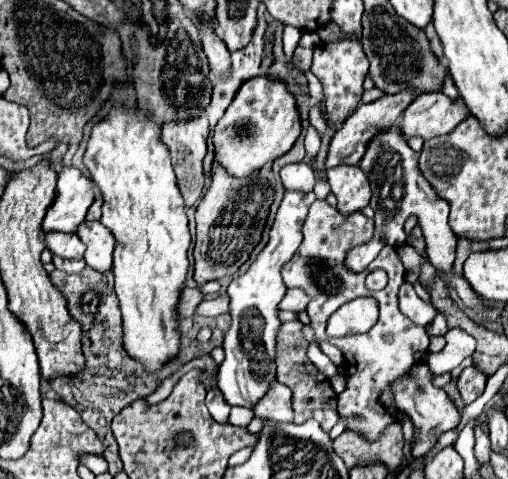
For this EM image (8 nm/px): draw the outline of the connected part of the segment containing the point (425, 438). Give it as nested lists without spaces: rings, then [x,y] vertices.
[[[415,364],[415,368],[411,370],[409,376],[403,376],[401,380],[397,380],[393,384],[393,394],[395,394],[395,404],[401,412],[405,412],[409,416],[409,420],[413,422],[413,428],[419,430],[419,436],[415,440],[415,446],[411,450],[411,454],[415,458],[423,458],[441,438],[441,434],[455,430],[461,422],[461,414],[455,408],[455,404],[449,400],[449,396],[445,394],[443,388],[435,388],[433,386],[433,374],[429,372],[427,364]]]

